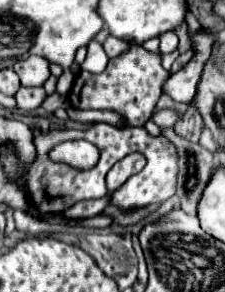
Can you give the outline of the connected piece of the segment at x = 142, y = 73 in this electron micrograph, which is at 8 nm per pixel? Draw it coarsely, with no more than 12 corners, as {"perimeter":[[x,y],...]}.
{"perimeter":[[131,45],[99,75],[81,71],[75,109],[113,109],[145,125],[169,73]]}

